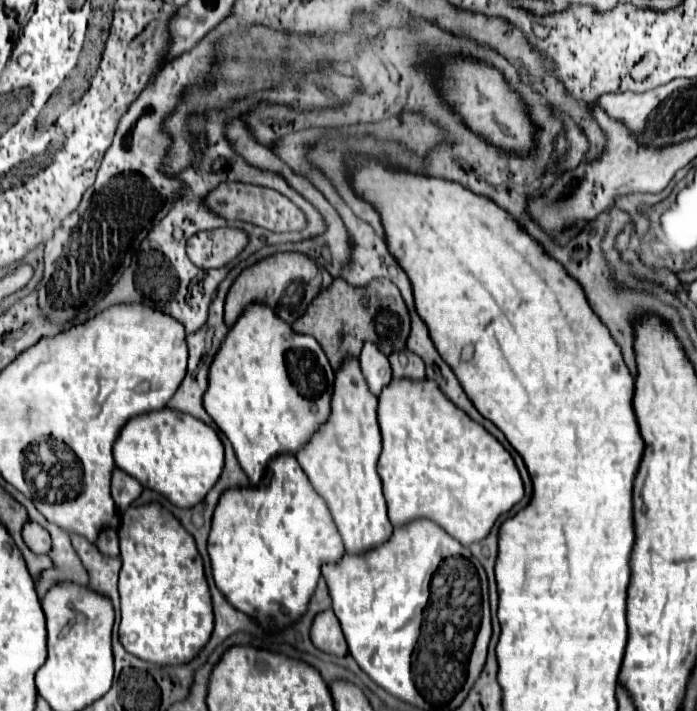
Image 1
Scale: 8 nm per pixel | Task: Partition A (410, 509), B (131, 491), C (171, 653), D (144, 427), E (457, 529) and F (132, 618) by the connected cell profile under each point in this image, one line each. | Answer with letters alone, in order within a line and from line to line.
A E
B
C F
D

